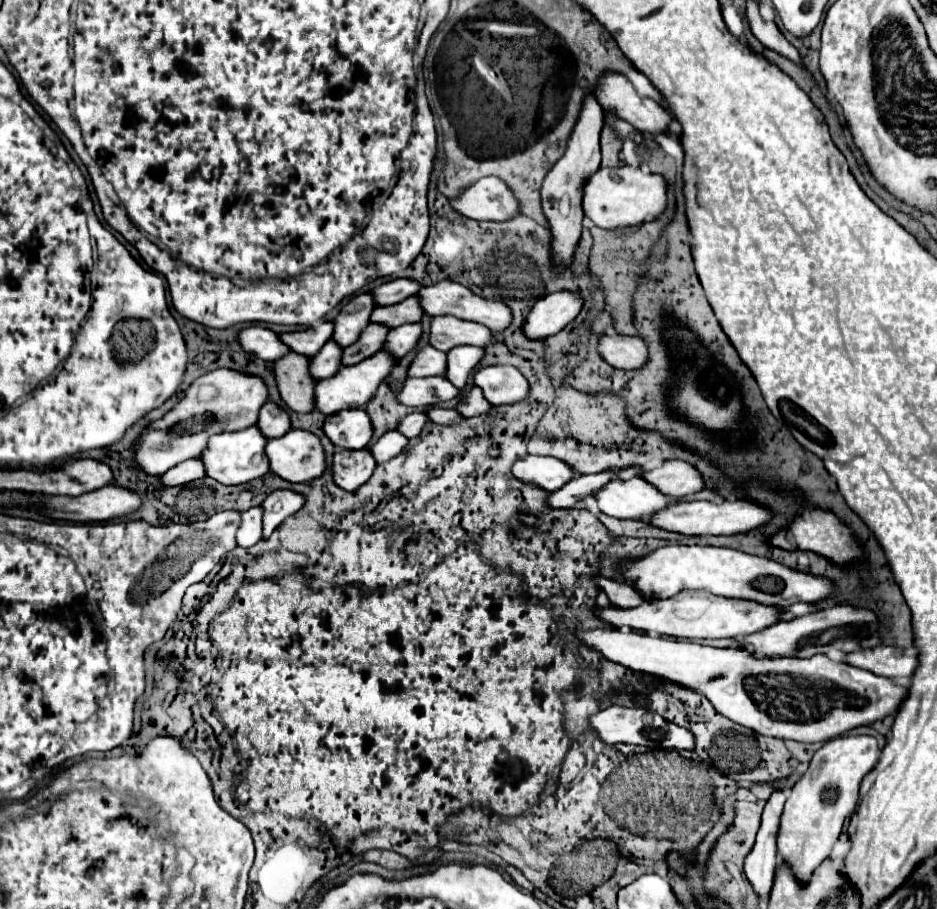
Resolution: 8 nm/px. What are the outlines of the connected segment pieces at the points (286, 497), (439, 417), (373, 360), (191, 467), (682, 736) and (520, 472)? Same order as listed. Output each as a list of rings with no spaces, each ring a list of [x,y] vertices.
[[[281,489],[273,491],[265,501],[263,501],[263,537],[269,537],[273,529],[277,529],[287,517],[295,515],[299,509],[305,505],[305,495],[291,491],[291,489]]]
[[[443,407],[429,409],[427,415],[433,423],[441,423],[441,425],[453,425],[453,423],[461,423],[465,419],[465,417],[461,417],[461,413],[457,413],[457,409],[443,409]]]
[[[381,349],[381,351],[377,351],[377,355],[365,359],[361,363],[357,363],[357,365],[341,367],[337,375],[317,383],[317,387],[315,387],[315,405],[325,415],[333,415],[333,413],[337,413],[341,409],[365,407],[375,397],[377,387],[385,381],[385,377],[393,371],[395,365],[397,365],[397,359],[393,359],[387,349]]]
[[[189,459],[189,461],[169,469],[167,473],[163,473],[161,481],[167,487],[175,487],[175,485],[187,485],[187,483],[203,479],[203,477],[205,477],[205,465],[201,465],[201,459]]]
[[[611,705],[591,717],[591,727],[605,743],[631,743],[631,745],[645,745],[653,749],[693,749],[693,741],[695,741],[689,729],[681,725],[673,725],[671,721],[665,721],[651,707]]]
[[[525,455],[513,465],[513,475],[525,483],[535,483],[547,491],[553,491],[561,489],[561,485],[571,481],[577,473],[573,473],[571,465],[565,465],[565,461],[557,461],[555,457]]]

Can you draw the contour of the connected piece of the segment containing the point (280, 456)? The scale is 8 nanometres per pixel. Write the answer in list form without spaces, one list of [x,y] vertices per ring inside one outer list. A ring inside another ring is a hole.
[[[291,429],[279,439],[269,439],[265,453],[271,471],[291,483],[313,481],[321,477],[327,467],[321,439],[305,429]],[[305,457],[309,457],[307,463],[303,461]]]

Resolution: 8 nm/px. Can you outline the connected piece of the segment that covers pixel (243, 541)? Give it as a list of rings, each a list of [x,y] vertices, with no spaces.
[[[253,507],[241,515],[241,527],[237,531],[237,545],[251,547],[259,539],[261,539],[261,507]]]

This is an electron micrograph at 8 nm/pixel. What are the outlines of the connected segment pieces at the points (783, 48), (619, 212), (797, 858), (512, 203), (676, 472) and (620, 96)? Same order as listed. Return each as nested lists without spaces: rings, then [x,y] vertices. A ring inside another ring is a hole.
[[[747,1],[747,19],[751,25],[753,35],[767,47],[777,51],[779,55],[787,57],[789,61],[803,65],[799,51],[785,39],[785,35],[779,31],[779,27],[773,21],[763,21],[759,15],[759,3],[757,1]]]
[[[613,167],[599,169],[585,185],[583,211],[585,215],[601,229],[621,229],[637,227],[647,221],[647,215],[653,219],[661,217],[667,209],[667,179],[657,173],[647,173],[641,167]]]
[[[871,735],[837,737],[827,741],[811,759],[807,773],[789,789],[781,827],[777,835],[777,851],[801,881],[807,881],[813,869],[831,855],[845,819],[853,813],[859,799],[863,777],[875,769],[881,759],[877,739]]]
[[[483,177],[465,191],[451,205],[465,217],[475,221],[507,221],[521,213],[515,193],[499,181],[499,177]]]
[[[667,461],[663,467],[645,471],[643,479],[655,485],[661,493],[675,499],[699,493],[709,485],[705,483],[701,471],[687,461]]]
[[[605,73],[597,85],[597,101],[605,111],[625,119],[641,133],[661,135],[667,133],[673,117],[667,109],[651,99],[643,99],[635,93],[631,81],[619,73]]]

